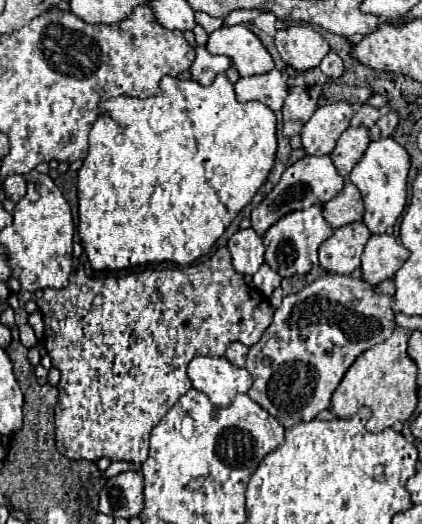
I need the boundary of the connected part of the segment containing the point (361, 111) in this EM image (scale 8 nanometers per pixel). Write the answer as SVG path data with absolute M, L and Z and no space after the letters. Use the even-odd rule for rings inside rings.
M358 105L354 109L354 117L350 121L350 127L366 127L370 129L380 117L380 111L374 109L374 107L368 107L368 105Z

